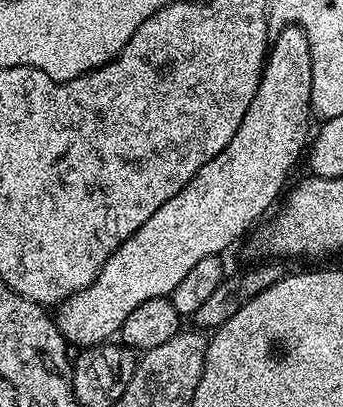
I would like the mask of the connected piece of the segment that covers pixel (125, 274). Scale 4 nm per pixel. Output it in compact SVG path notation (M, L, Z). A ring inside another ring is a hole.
M296 26L280 29L272 37L267 49L255 98L251 98L251 106L247 106L247 114L243 114L243 122L239 122L235 138L231 138L231 142L227 142L225 149L215 154L211 162L204 164L189 179L187 186L179 190L179 194L167 198L167 202L163 202L163 206L159 206L159 210L155 210L155 214L151 214L151 218L147 218L147 222L143 222L143 226L139 226L135 234L131 234L121 243L120 248L115 249L91 286L67 297L59 306L58 312L61 313L56 313L55 316L57 328L70 345L77 344L78 349L83 349L112 341L120 333L123 322L127 322L127 314L131 314L135 306L143 306L143 302L151 298L168 297L197 262L203 258L225 254L273 203L278 203L286 187L285 179L296 166L297 159L300 156L302 159L311 136L309 99L312 85L311 46L307 42L307 34Z

